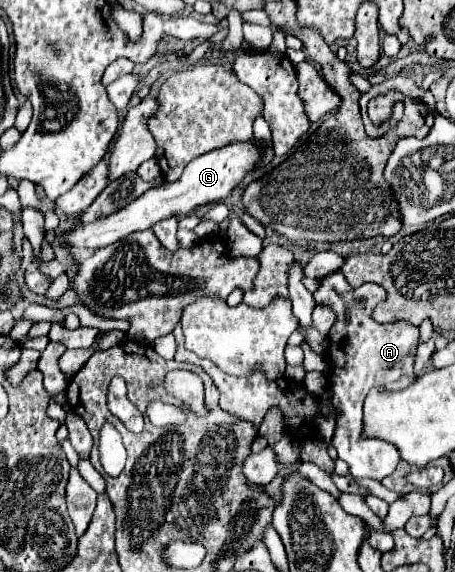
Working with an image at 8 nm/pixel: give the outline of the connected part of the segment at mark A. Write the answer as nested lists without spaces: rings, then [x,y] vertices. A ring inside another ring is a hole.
[[[331,273],[319,281],[317,291],[313,293],[315,303],[321,307],[329,307],[337,313],[337,322],[329,331],[329,347],[325,349],[323,357],[327,361],[327,387],[331,403],[337,411],[335,433],[333,433],[333,447],[337,455],[349,463],[353,477],[369,477],[381,481],[383,477],[391,475],[399,463],[399,449],[383,441],[379,437],[363,437],[363,399],[373,387],[383,387],[387,391],[401,391],[411,381],[415,381],[413,363],[415,351],[419,345],[419,329],[409,321],[395,321],[387,325],[379,325],[371,319],[373,309],[387,299],[383,287],[375,283],[363,283],[359,289],[349,289],[349,283],[343,281],[343,273]],[[353,299],[365,299],[365,309],[355,309]]]

